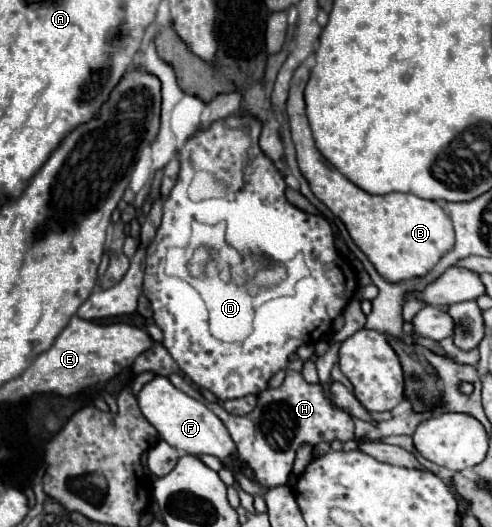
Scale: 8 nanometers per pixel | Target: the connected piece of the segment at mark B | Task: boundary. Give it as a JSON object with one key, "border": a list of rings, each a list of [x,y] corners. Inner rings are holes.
{"border":[[[300,65],[294,71],[290,83],[290,95],[286,103],[288,123],[292,131],[292,141],[298,153],[298,167],[306,181],[310,183],[312,193],[346,225],[354,243],[366,253],[372,265],[380,275],[388,281],[404,281],[410,277],[426,275],[440,259],[440,255],[452,249],[452,221],[440,207],[440,203],[416,197],[412,193],[386,193],[386,195],[370,195],[348,181],[338,169],[328,165],[322,153],[314,145],[314,137],[306,117],[304,89],[310,79],[310,71]]]}

